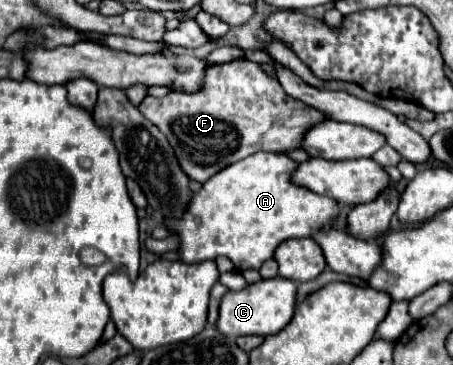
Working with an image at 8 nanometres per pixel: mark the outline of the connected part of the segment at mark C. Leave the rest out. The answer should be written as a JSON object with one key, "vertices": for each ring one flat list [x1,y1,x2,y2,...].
{"vertices":[[270,278,260,280,256,284,248,284,244,290,228,290,224,294,220,304,220,318,218,318,218,330,230,338,238,338,244,334,258,334,258,336,270,336,280,332,294,316,296,308,296,284,286,278]]}

